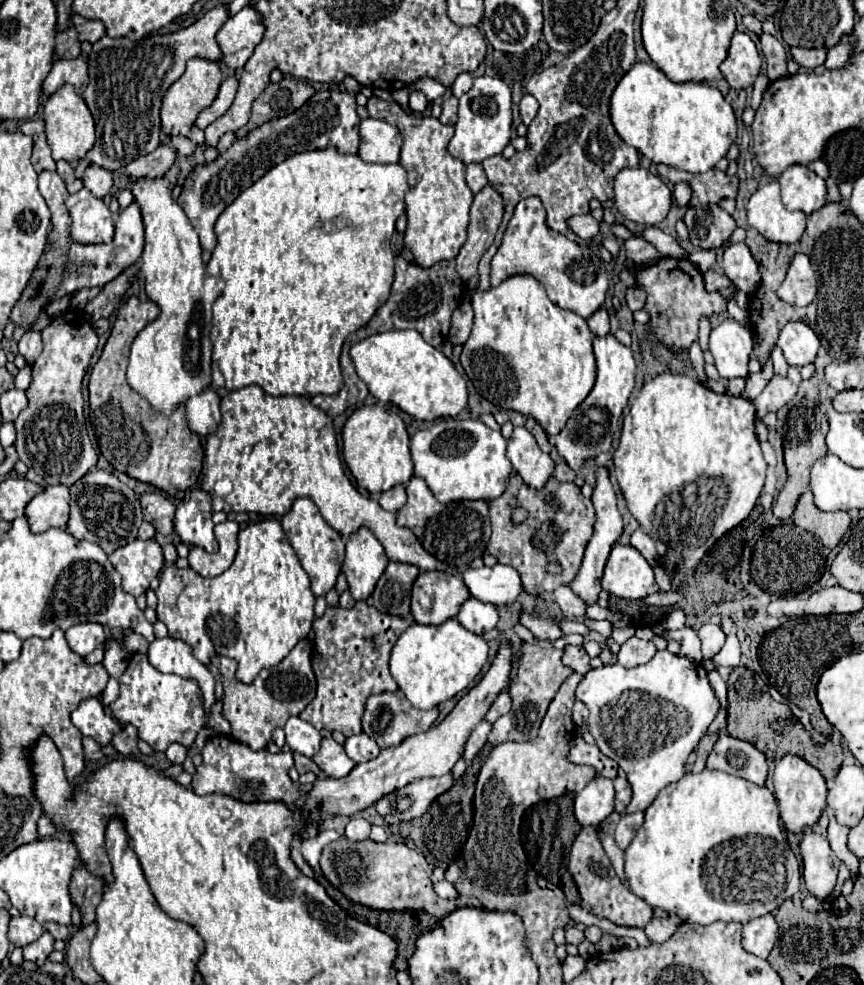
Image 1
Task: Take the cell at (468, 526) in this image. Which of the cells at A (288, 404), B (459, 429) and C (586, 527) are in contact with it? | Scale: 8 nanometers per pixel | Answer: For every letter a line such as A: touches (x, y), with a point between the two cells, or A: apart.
A: touches (420, 542)
B: touches (447, 502)
C: touches (491, 527)

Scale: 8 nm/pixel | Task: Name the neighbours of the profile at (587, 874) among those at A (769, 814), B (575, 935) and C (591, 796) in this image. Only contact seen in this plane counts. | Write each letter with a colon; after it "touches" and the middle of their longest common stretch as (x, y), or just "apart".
A: touches (640, 897)
B: apart
C: touches (590, 825)

